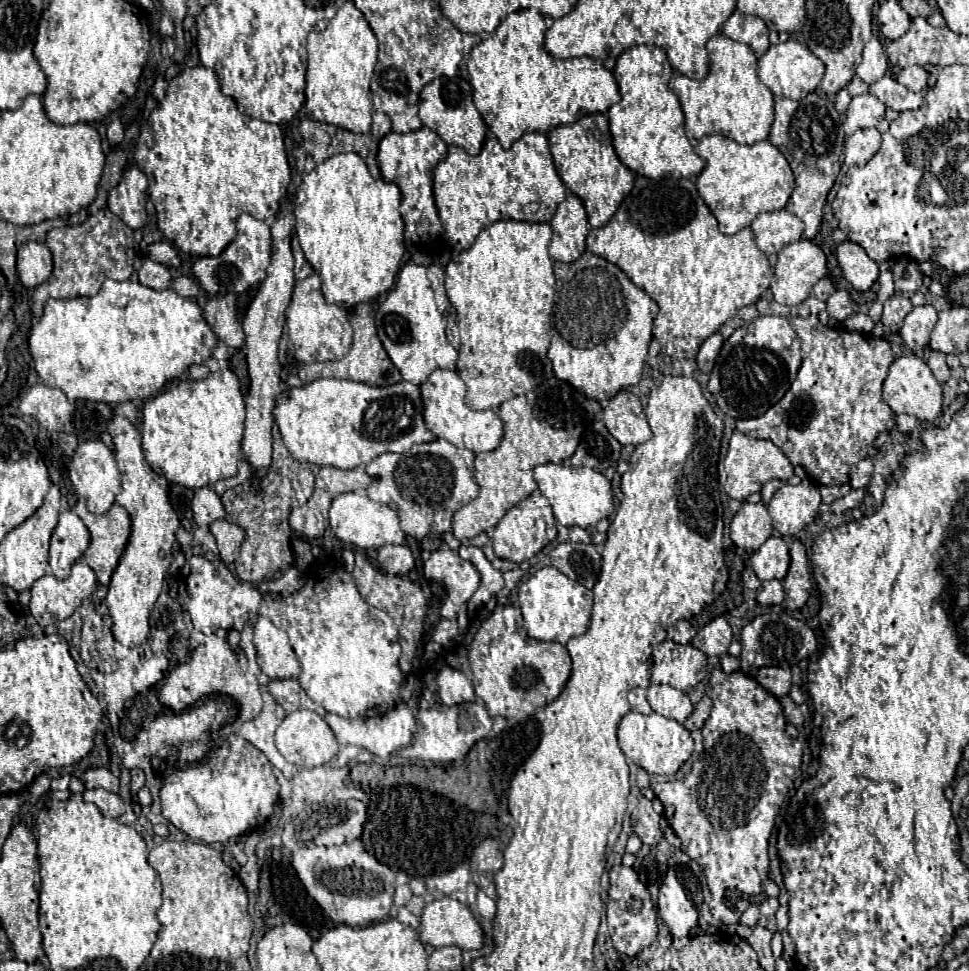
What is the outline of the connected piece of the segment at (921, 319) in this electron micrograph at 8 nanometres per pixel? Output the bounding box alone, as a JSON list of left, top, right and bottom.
[899,305,937,355]

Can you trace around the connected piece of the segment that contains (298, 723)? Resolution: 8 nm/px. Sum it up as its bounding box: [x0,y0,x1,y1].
[275,709,339,769]

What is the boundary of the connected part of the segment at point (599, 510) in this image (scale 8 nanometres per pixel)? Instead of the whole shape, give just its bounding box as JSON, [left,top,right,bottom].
[535,463,613,527]

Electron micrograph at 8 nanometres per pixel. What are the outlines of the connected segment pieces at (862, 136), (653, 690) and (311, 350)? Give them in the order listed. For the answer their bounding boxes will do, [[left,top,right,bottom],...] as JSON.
[[845,127,881,165],[647,683,693,723],[286,273,353,365]]

